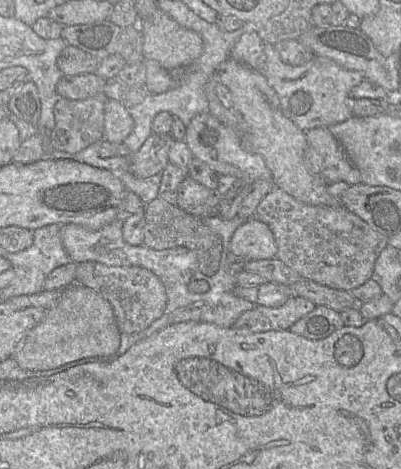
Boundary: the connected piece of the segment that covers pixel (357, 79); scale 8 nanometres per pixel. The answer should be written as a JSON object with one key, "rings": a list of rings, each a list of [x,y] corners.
{"rings":[[[265,43],[264,52],[266,62],[263,74],[279,97],[282,113],[301,130],[306,132],[315,128],[328,128],[353,116],[349,93],[364,80],[361,72],[347,70],[329,58],[320,56],[314,56],[300,66],[287,65],[270,43]]]}

